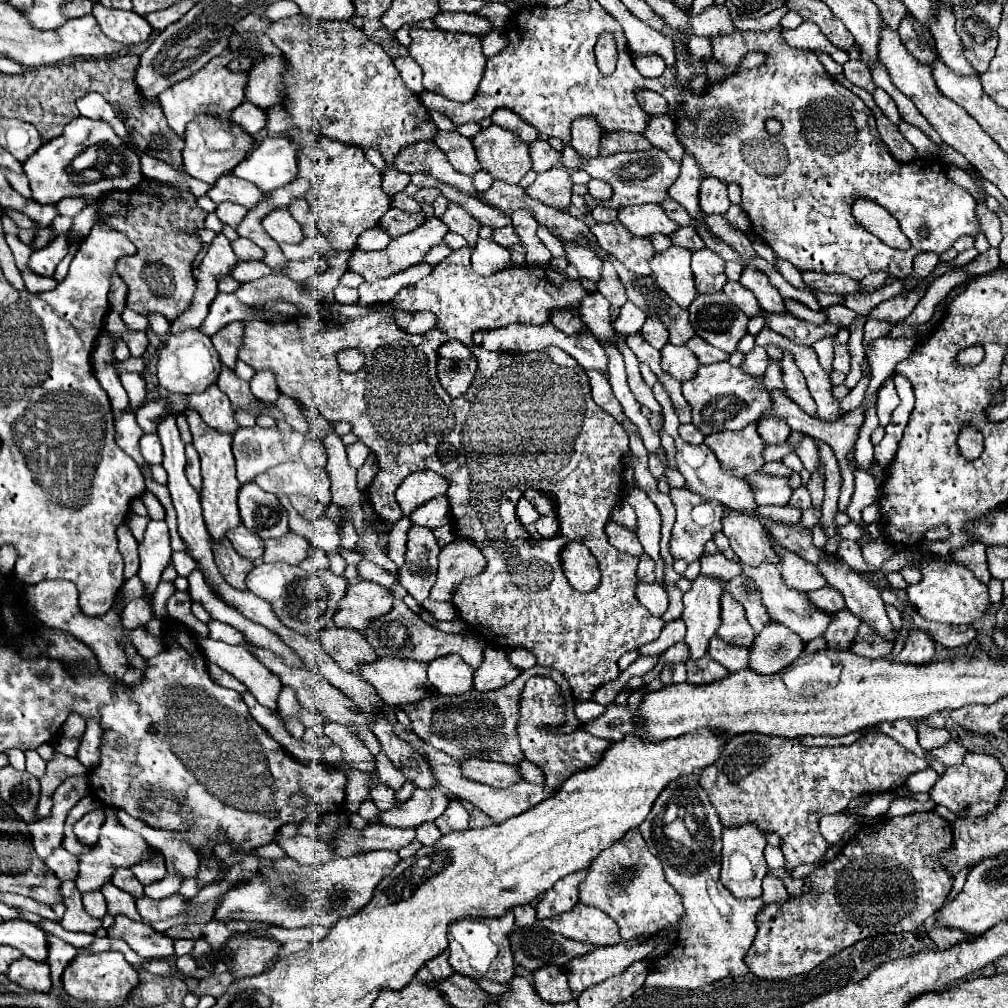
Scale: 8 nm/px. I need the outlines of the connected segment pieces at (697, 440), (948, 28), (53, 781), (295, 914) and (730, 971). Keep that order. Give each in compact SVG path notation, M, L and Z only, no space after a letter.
M682 424L678 428L678 434L680 434L680 438L684 442L690 442L690 444L702 444L704 442L704 434L700 434L700 430L696 426L692 426L692 424L686 424L686 426Z
M948 6L948 10L944 10L944 14L940 14L940 22L936 22L936 26L932 26L932 30L936 30L938 54L940 54L942 62L948 64L956 74L976 74L976 72L972 72L972 66L968 66L968 60L964 58L964 48L954 30L954 22L956 20L954 20L952 8Z
M55 752L54 760L48 762L46 774L38 778L40 782L40 800L38 800L38 808L36 808L36 818L46 818L50 814L52 808L52 794L54 790L70 776L78 774L86 774L88 770L84 766L80 766L80 762L76 757L62 756Z
M376 850L376 852L360 852L350 858L336 858L326 862L320 868L310 868L294 858L274 860L274 868L262 868L260 876L228 890L224 894L222 906L216 908L214 918L220 922L228 920L254 920L254 922L270 922L282 928L300 928L320 924L332 928L340 918L350 916L366 906L372 900L374 888L378 882L392 872L392 868L400 862L398 852Z
M688 774L688 778L672 782L656 798L648 818L640 824L640 832L648 850L660 858L668 882L682 896L686 908L684 922L680 922L678 946L660 958L660 962L650 964L646 986L694 990L728 976L746 974L748 966L744 964L744 956L758 932L756 916L766 904L762 898L734 898L722 886L718 878L722 826L704 788L698 784L698 774Z

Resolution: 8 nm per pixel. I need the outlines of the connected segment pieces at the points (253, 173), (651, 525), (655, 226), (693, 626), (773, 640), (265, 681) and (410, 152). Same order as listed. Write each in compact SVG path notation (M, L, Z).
M268 136L240 162L232 174L256 182L260 190L272 192L298 176L298 152L302 146L288 136Z
M642 490L626 492L626 502L636 510L638 528L636 534L646 554L656 562L656 582L664 584L664 574L660 572L660 512L654 502Z
M628 206L618 210L620 222L638 238L650 238L654 234L674 234L680 226L672 222L666 212L656 206Z
M698 574L692 588L684 594L682 620L686 622L686 644L690 646L690 658L702 658L706 654L710 638L720 626L720 598L724 584L706 574Z
M770 622L756 634L750 650L748 668L756 674L776 674L788 668L802 652L806 642L784 624Z
M200 638L198 644L210 662L218 664L222 670L244 682L262 706L277 710L282 682L252 652L248 652L244 646L230 646L212 638Z
M416 142L412 146L406 146L396 156L394 168L400 172L406 172L406 174L414 174L414 172L432 174L436 180L446 182L446 184L454 186L456 190L460 190L468 196L474 196L474 198L478 198L478 194L480 194L474 188L472 178L452 170L446 154L442 154L434 142Z

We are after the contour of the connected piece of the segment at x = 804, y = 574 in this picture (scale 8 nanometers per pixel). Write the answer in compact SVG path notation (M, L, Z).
M782 550L780 556L782 556L780 572L782 572L782 578L788 586L792 586L800 592L812 592L812 590L822 588L826 584L820 570L814 564L802 560L802 556L798 556L790 550Z

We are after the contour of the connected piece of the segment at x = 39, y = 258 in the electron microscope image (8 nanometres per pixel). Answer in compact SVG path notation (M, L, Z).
M58 236L54 238L48 246L34 250L30 260L28 260L28 268L38 274L38 276L52 276L58 262L68 254L68 244L66 244L66 236Z

